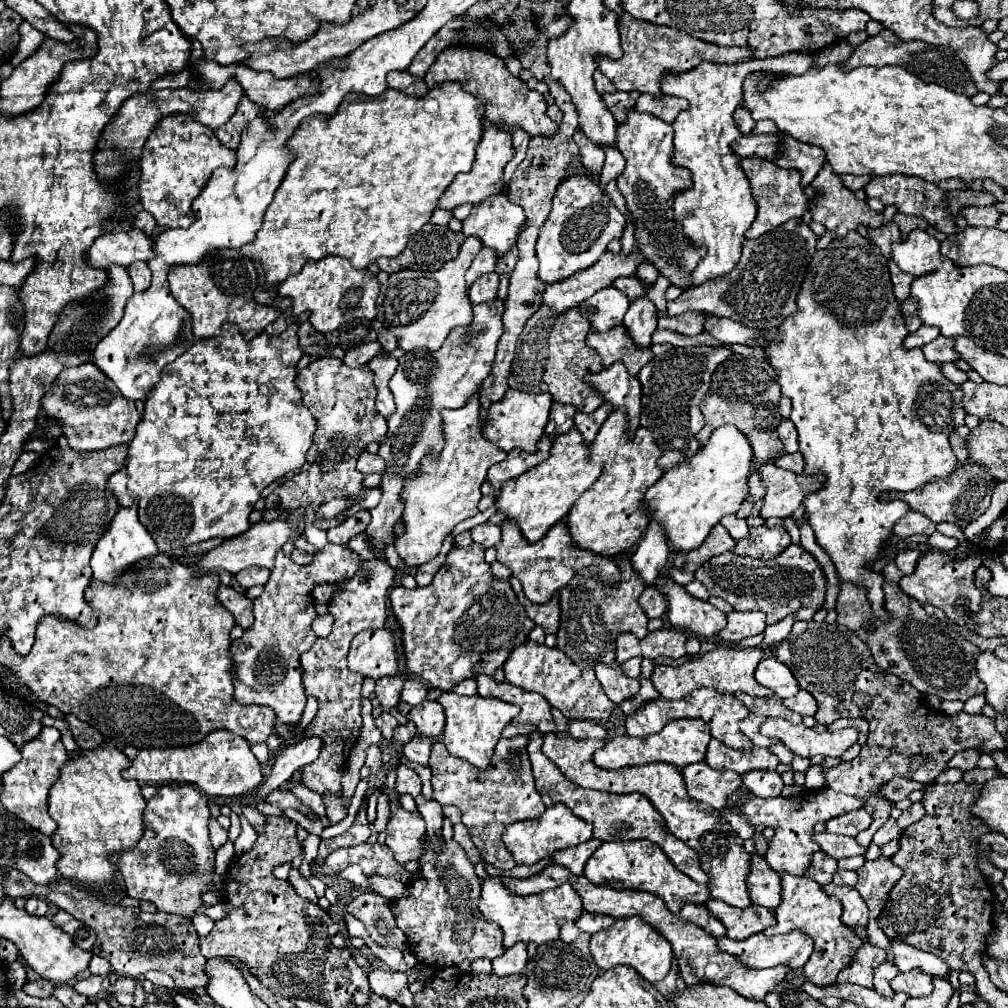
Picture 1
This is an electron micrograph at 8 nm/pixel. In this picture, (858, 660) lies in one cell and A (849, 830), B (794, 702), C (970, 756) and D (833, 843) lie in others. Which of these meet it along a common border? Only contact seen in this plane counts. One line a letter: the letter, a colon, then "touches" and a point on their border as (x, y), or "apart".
A: touches (869, 825)
B: touches (814, 698)
C: touches (955, 753)
D: touches (858, 844)

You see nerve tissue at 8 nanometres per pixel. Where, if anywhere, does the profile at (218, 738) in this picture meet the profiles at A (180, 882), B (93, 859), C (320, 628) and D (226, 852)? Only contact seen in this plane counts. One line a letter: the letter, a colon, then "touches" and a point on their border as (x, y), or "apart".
A: touches (188, 785)
B: touches (129, 779)
C: apart
D: apart

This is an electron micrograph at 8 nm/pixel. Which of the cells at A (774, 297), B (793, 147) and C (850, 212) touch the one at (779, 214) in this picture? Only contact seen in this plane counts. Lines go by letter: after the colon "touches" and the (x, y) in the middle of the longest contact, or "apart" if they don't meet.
A: touches (773, 227)
B: touches (791, 168)
C: touches (808, 199)

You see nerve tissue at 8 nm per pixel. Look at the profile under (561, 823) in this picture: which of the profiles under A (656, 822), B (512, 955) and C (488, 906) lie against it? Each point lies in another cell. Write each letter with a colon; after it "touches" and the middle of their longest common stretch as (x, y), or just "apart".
A: touches (574, 814)
B: apart
C: apart

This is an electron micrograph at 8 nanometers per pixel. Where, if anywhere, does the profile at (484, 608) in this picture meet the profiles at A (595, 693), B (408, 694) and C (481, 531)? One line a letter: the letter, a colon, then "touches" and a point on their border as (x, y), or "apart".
A: touches (508, 657)
B: touches (422, 681)
C: touches (479, 545)

